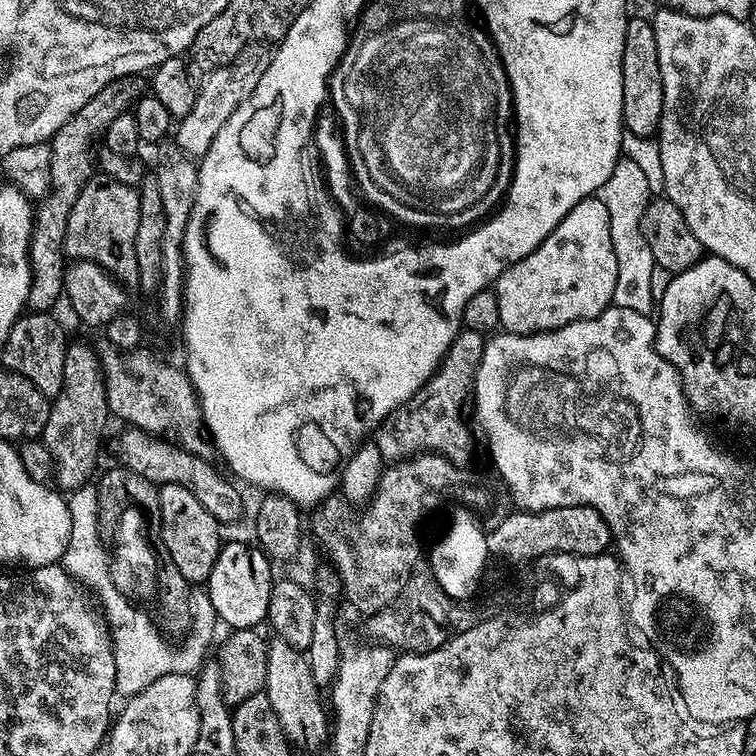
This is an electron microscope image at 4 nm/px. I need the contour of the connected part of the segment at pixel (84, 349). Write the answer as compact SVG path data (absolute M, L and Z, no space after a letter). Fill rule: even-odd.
M76 342L69 343L66 350L66 362L62 366L62 374L64 375L62 390L51 401L42 439L54 458L55 483L61 489L75 490L85 487L91 481L88 479L91 478L92 471L96 468L96 459L100 456L100 439L104 436L104 427L107 426L108 420L110 421L110 413L104 374L100 371L100 361L94 348L92 350L88 345L76 344Z

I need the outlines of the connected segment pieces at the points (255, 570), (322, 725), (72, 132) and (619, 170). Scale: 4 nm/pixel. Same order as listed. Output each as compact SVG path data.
M240 540L233 544L225 543L206 582L206 595L214 606L219 623L229 624L227 627L232 630L256 628L268 619L270 590L274 583L271 562L261 548L249 544L243 544Z
M273 639L268 645L264 686L270 698L270 706L274 706L274 714L278 714L282 730L293 749L316 752L323 744L325 747L329 743L330 716L325 701L324 704L320 701L321 689L314 682L314 674L305 653L299 652L288 642Z
M143 75L124 76L120 80L115 80L107 84L102 90L98 90L98 94L94 94L94 98L90 98L90 102L86 102L86 106L82 106L82 110L78 110L78 114L74 114L65 122L58 131L52 135L50 147L52 149L52 157L50 158L50 174L52 175L52 187L48 193L35 205L34 219L32 222L32 241L28 244L28 261L32 263L32 285L28 291L27 307L33 312L51 313L52 307L56 303L61 303L64 296L64 273L66 271L66 253L64 251L64 239L66 238L66 226L70 218L70 210L74 210L74 202L78 202L78 194L82 194L82 190L86 186L86 182L92 179L98 168L98 141L103 137L104 132L110 126L110 122L114 122L114 118L118 118L124 112L129 111L132 105L145 95L146 80Z
M621 158L610 178L606 178L600 187L598 198L610 214L610 242L614 242L614 258L618 258L618 282L614 282L612 304L622 310L634 310L643 316L652 316L658 304L657 293L652 293L652 275L657 275L658 269L654 254L650 254L650 246L646 246L640 225L650 203L646 177L641 167L627 158Z

